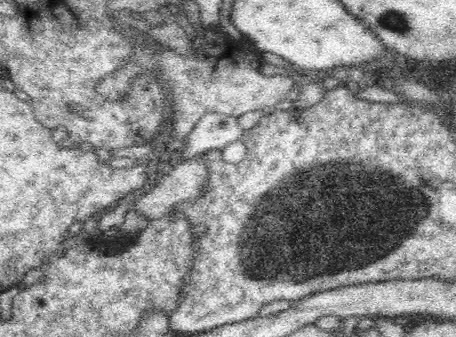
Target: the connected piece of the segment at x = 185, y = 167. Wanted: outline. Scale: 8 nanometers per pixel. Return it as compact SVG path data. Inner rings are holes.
M201 155L190 158L188 162L174 162L174 166L167 168L166 172L161 171L153 189L138 199L134 206L131 205L132 210L149 220L164 218L176 203L201 197L207 187L208 175L207 163L201 160Z

